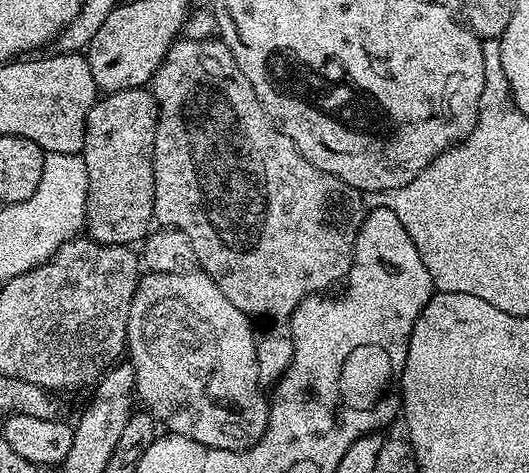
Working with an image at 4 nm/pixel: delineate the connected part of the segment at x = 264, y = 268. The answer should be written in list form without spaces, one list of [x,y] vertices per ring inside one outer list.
[[[180,38],[176,40],[165,54],[159,69],[156,70],[149,85],[149,91],[155,95],[155,101],[159,107],[159,121],[153,146],[154,223],[165,228],[181,230],[181,234],[185,234],[185,238],[189,238],[189,242],[193,246],[196,265],[206,276],[213,278],[217,290],[221,290],[221,294],[225,294],[225,298],[229,298],[229,302],[233,302],[233,306],[237,306],[237,310],[241,310],[246,316],[252,317],[256,321],[272,320],[275,323],[272,328],[267,328],[264,332],[260,331],[255,338],[259,383],[263,386],[274,385],[282,378],[287,367],[291,365],[291,333],[288,325],[284,322],[290,321],[293,310],[306,296],[322,293],[327,290],[323,288],[337,283],[338,280],[340,283],[351,268],[357,234],[361,230],[361,222],[365,215],[364,193],[341,182],[341,178],[337,178],[333,174],[325,174],[325,170],[317,170],[317,166],[313,166],[313,162],[306,160],[297,150],[297,146],[293,146],[293,142],[289,142],[289,138],[285,138],[285,134],[281,134],[281,130],[275,127],[274,122],[261,106],[253,86],[249,86],[249,78],[245,78],[245,74],[241,74],[233,54],[223,45],[222,39],[188,40]]]

